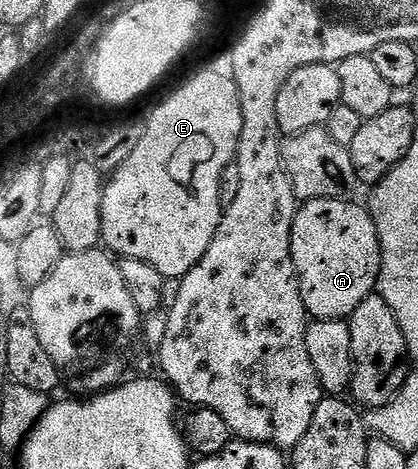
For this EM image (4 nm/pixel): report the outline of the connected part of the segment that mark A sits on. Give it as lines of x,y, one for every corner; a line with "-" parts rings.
334,197
303,202
292,224
292,262
296,264
296,280
300,283
304,308
313,318
338,321
351,317
362,299
377,292
380,280
380,240
367,208
363,204
355,205
352,199

